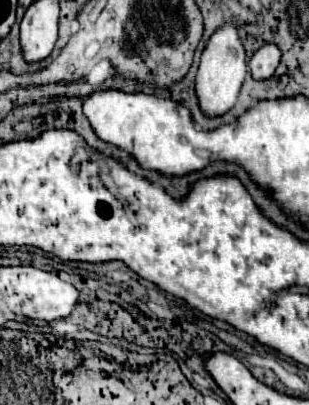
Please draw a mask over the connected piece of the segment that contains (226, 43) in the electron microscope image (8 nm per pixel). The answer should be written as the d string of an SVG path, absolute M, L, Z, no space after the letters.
M224 23L208 39L208 43L202 51L202 59L200 59L200 67L198 67L198 75L196 75L198 101L208 117L222 115L230 107L234 107L246 73L248 73L248 57L246 57L246 49L242 45L238 27L234 27L232 23Z

